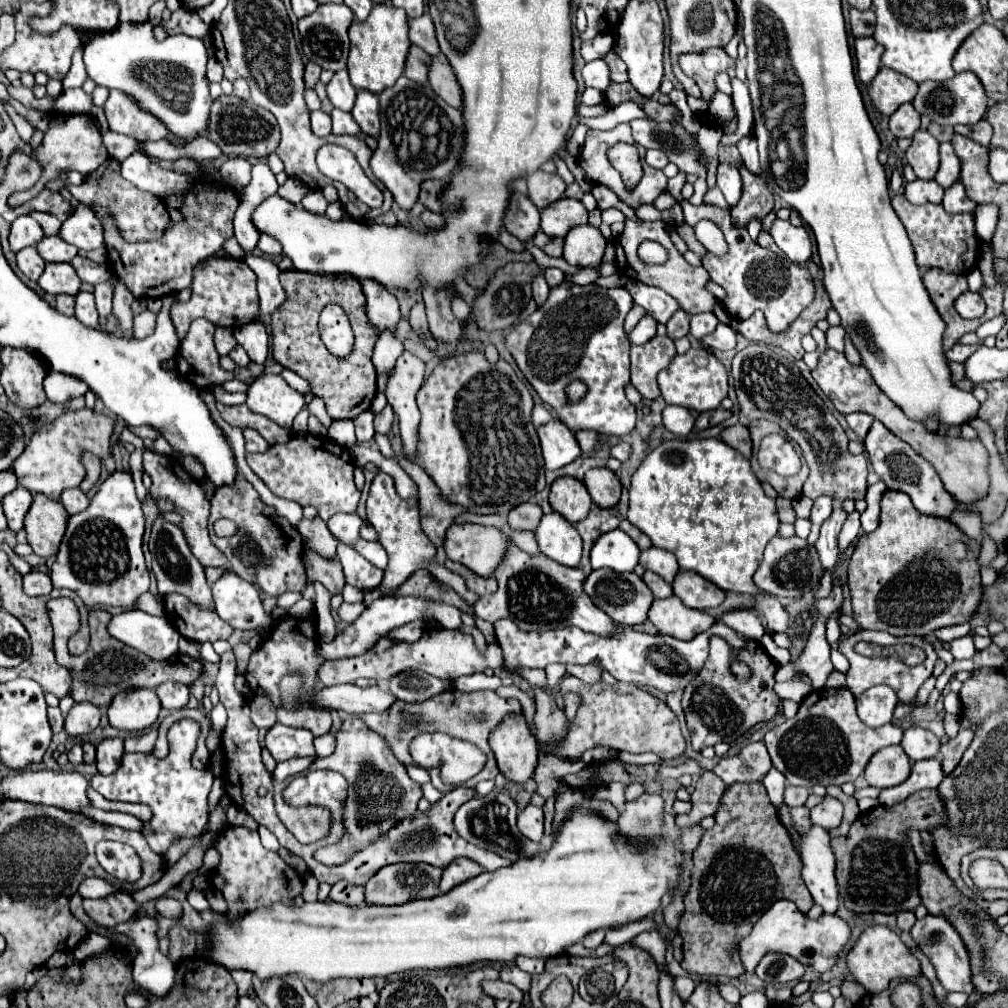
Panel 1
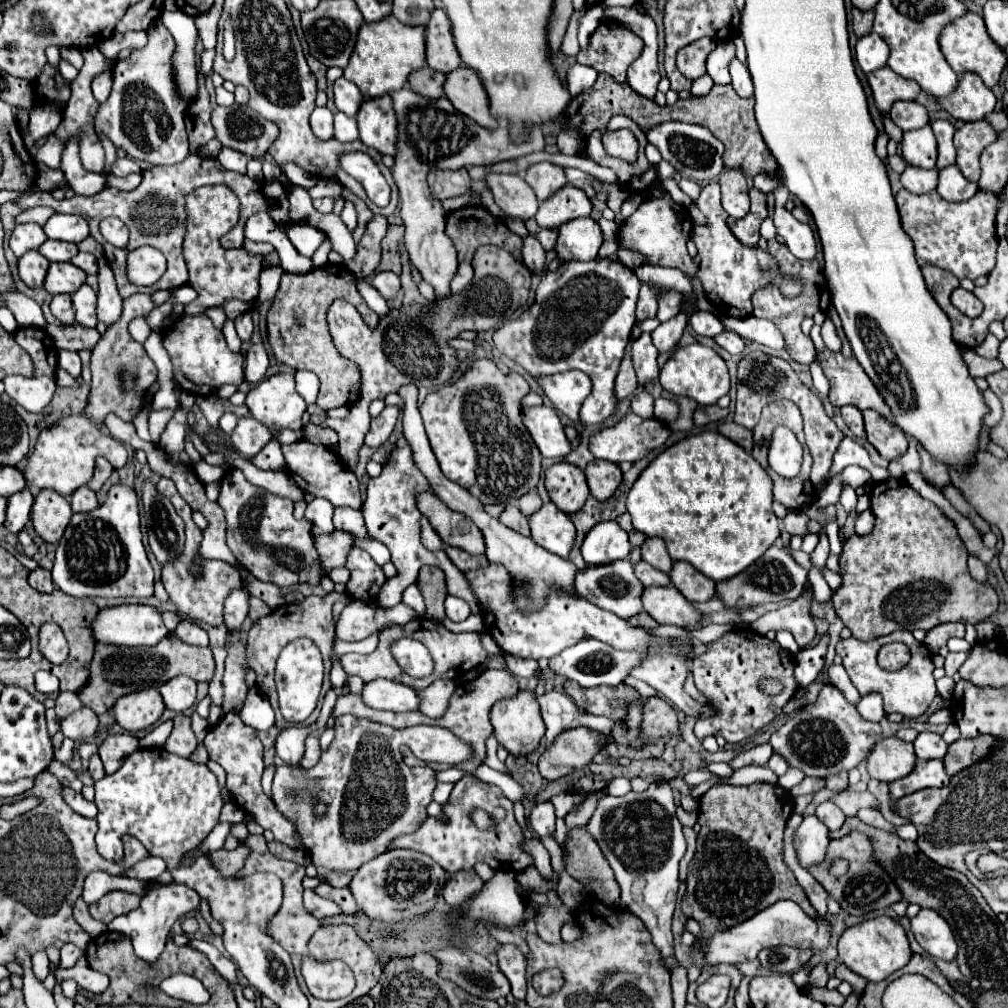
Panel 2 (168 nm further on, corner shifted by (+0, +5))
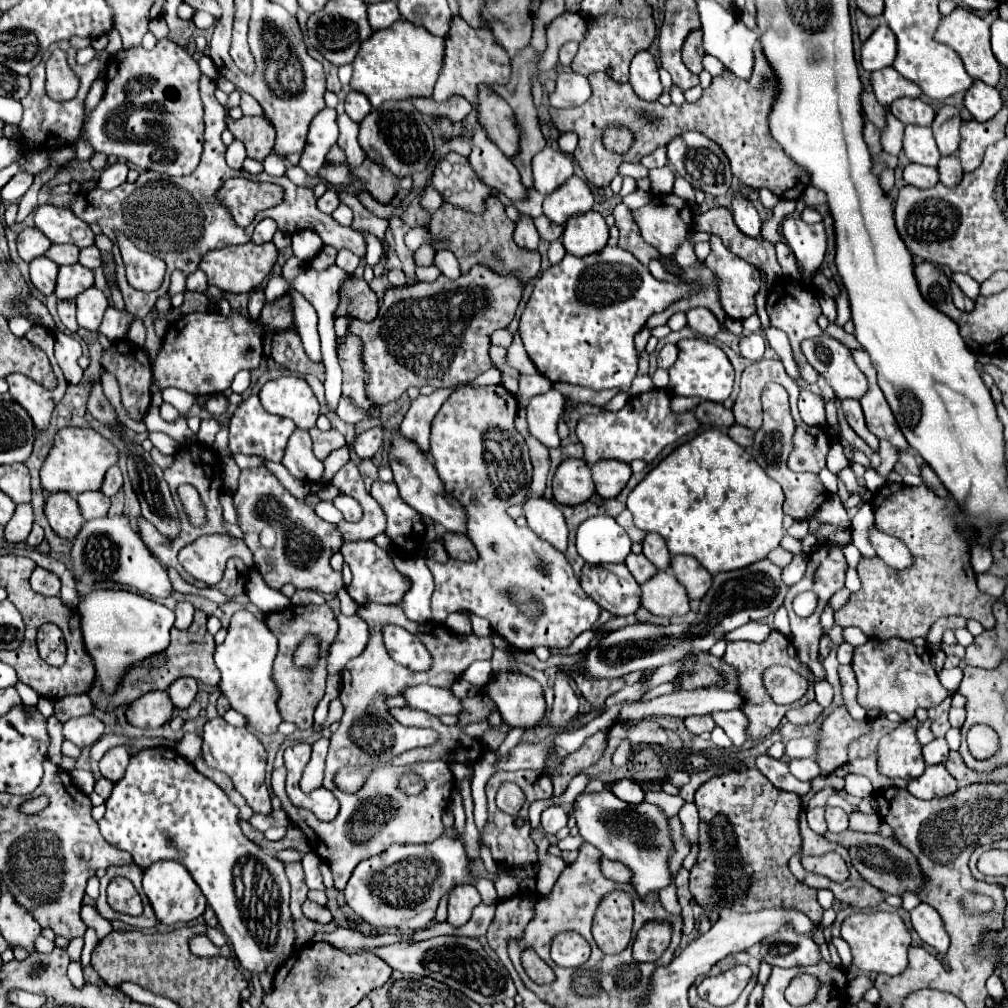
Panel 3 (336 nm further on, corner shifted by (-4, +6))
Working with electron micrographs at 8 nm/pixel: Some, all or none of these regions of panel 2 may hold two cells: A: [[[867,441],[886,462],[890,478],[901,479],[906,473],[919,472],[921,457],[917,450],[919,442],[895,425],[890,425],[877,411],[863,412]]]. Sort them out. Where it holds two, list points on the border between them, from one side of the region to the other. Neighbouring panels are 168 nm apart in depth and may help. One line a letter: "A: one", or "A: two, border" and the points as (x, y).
A: two, border (908, 437), (908, 445), (905, 452), (899, 458), (888, 462)

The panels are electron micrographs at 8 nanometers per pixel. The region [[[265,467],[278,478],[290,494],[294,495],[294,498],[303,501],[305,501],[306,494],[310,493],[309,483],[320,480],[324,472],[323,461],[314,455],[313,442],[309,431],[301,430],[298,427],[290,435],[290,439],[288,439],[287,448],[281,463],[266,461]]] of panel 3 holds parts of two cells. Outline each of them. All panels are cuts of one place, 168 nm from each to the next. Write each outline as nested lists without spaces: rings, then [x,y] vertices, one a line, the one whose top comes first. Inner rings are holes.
[[[296,428],[288,439],[287,448],[281,460],[289,474],[305,484],[317,482],[322,478],[324,463],[313,451],[309,431]]]
[[[266,461],[265,467],[278,478],[283,486],[288,489],[290,494],[294,495],[294,498],[305,501],[306,494],[310,493],[309,484],[305,484],[301,480],[297,480],[285,470],[285,466],[282,463],[275,463],[272,461]]]

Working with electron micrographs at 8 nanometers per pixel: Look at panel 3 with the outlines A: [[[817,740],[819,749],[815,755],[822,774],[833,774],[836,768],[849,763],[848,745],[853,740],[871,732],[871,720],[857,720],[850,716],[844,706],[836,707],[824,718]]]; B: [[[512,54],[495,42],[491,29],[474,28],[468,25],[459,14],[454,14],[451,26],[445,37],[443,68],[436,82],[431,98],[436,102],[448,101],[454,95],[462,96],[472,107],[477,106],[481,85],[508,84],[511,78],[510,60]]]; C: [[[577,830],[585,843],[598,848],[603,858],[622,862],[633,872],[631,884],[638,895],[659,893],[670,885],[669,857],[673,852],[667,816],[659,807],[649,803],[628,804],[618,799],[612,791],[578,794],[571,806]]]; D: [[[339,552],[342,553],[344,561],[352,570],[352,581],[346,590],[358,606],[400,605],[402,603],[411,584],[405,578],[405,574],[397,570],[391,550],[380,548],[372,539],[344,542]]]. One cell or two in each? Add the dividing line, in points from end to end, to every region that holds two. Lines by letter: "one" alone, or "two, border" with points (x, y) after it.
A: one
B: one
C: one
D: one

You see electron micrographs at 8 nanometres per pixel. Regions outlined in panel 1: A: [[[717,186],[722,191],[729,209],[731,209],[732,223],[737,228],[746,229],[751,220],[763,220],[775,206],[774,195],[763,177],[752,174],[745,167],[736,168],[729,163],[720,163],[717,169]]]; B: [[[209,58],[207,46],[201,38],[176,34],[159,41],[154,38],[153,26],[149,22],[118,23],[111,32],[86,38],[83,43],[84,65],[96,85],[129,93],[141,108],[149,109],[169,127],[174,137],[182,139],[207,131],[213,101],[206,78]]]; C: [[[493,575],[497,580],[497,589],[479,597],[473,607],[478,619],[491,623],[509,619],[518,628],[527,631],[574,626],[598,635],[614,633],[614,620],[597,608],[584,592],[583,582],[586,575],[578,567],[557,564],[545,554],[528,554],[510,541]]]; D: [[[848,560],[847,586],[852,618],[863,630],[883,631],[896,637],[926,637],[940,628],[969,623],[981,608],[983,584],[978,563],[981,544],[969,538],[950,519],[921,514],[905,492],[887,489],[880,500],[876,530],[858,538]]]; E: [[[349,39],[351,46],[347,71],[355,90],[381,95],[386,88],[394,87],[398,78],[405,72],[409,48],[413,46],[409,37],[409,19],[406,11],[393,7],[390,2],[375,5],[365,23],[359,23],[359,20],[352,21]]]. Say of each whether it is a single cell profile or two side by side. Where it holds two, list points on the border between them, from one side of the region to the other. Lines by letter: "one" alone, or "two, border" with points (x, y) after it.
A: two, border (739, 169), (742, 190), (740, 199), (731, 209)
B: one
C: one
D: one
E: one

